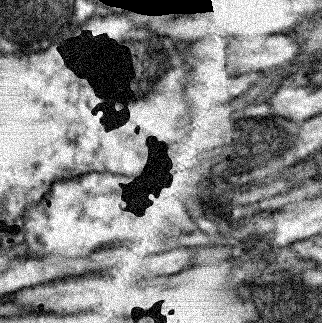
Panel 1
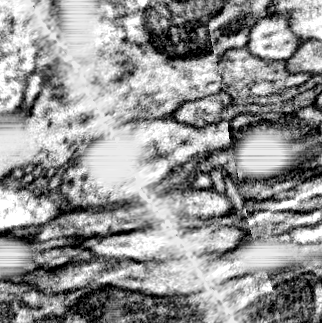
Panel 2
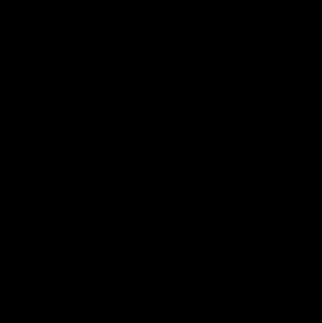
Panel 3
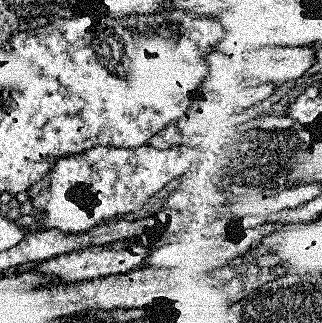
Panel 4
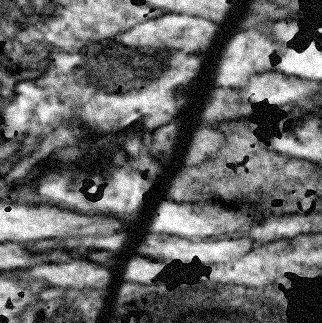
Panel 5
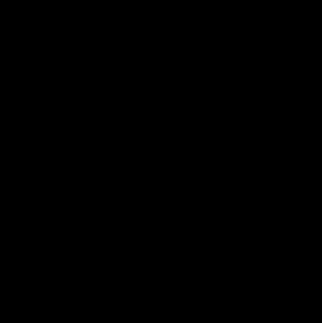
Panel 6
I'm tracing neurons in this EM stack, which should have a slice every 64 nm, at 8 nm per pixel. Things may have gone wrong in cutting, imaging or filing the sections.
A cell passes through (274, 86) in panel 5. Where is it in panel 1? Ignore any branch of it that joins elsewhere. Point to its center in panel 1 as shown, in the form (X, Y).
(247, 52)

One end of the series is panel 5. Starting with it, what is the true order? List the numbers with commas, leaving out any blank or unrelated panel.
5, 2, 4, 1

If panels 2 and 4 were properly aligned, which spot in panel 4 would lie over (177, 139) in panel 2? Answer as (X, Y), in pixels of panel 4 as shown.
(152, 166)

